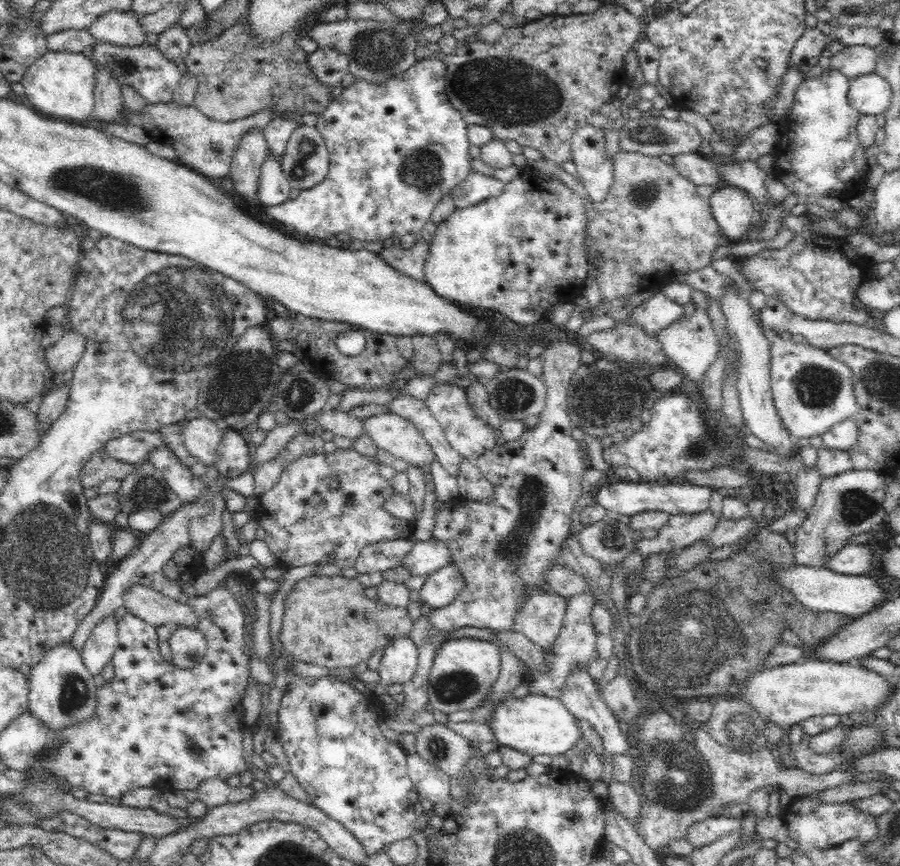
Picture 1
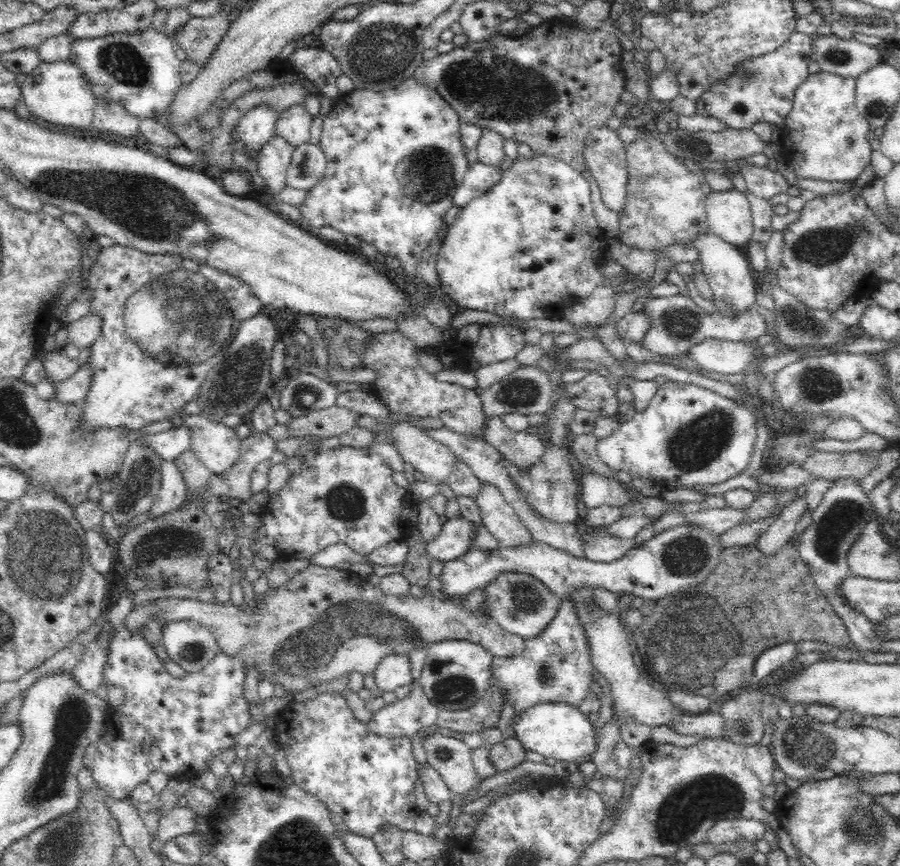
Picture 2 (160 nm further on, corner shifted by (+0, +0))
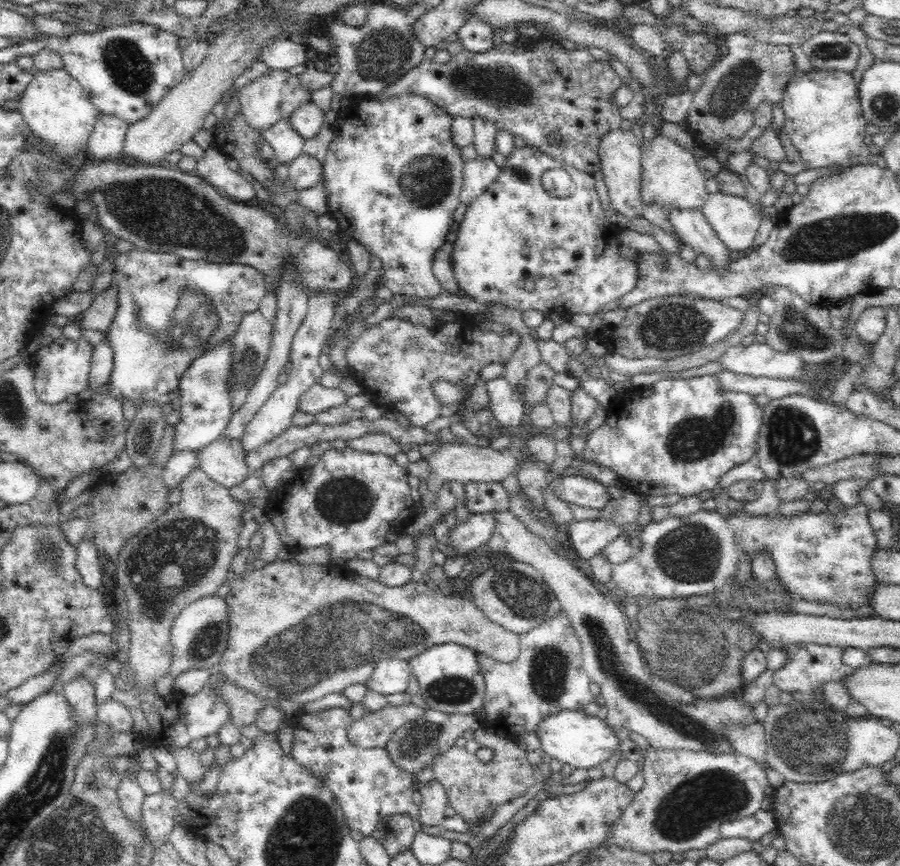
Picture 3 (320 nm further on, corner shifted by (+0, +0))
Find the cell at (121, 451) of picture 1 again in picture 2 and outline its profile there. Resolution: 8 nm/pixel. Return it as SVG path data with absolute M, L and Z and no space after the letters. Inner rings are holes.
M182 426L179 429L170 429L156 434L155 437L150 434L144 438L144 441L153 446L163 460L173 461L184 451L191 450L192 433L188 427Z

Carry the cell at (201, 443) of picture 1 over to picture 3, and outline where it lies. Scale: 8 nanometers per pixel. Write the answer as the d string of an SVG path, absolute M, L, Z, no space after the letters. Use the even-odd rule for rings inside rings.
M224 436L216 442L197 451L200 469L216 483L232 488L241 485L253 470L246 464L241 440L225 440Z

